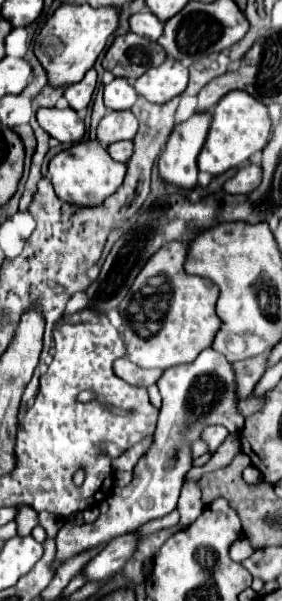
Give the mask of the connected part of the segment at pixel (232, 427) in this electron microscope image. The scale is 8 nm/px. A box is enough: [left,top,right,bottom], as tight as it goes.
[54,348,244,568]

